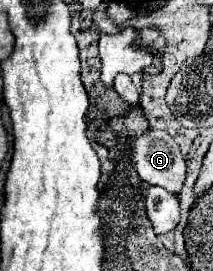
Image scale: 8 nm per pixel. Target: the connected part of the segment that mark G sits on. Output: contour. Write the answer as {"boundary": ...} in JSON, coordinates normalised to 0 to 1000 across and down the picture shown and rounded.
{"boundary":[[[695,480],[695,494],[601,509],[601,524],[638,524],[620,539],[620,598],[638,598],[667,672],[836,716],[873,649],[873,598],[817,509],[770,480]]]}

